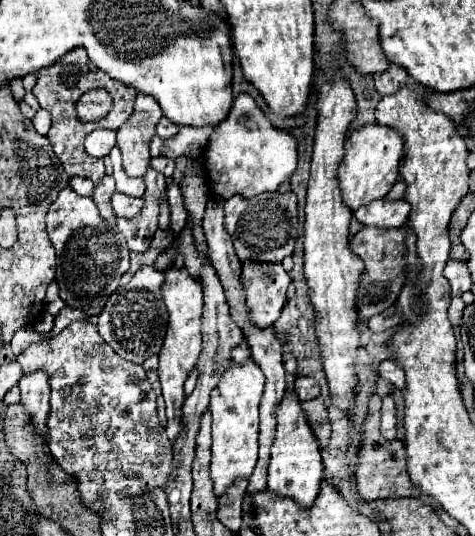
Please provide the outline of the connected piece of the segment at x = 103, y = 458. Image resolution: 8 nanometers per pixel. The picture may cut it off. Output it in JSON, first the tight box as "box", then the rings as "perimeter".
{"box":[17,321,173,519],"perimeter":[[[73,321],[67,329],[63,329],[59,335],[55,335],[51,341],[39,341],[39,343],[31,343],[29,347],[25,347],[19,355],[17,355],[19,365],[23,367],[23,373],[31,373],[37,369],[45,369],[49,375],[49,383],[51,383],[51,409],[49,409],[49,417],[47,417],[47,445],[49,451],[53,453],[55,461],[63,467],[65,473],[75,475],[77,479],[77,487],[79,493],[85,501],[85,505],[89,505],[97,515],[105,517],[105,519],[115,519],[115,511],[121,511],[127,496],[137,493],[137,491],[147,491],[156,488],[165,488],[167,483],[167,475],[171,471],[171,461],[173,461],[173,447],[171,441],[167,439],[165,429],[159,425],[157,419],[157,409],[155,409],[155,391],[149,387],[147,381],[147,373],[141,365],[129,363],[123,357],[119,357],[115,351],[111,351],[111,347],[103,341],[103,337],[97,333],[97,327],[87,323],[87,321]]]}

